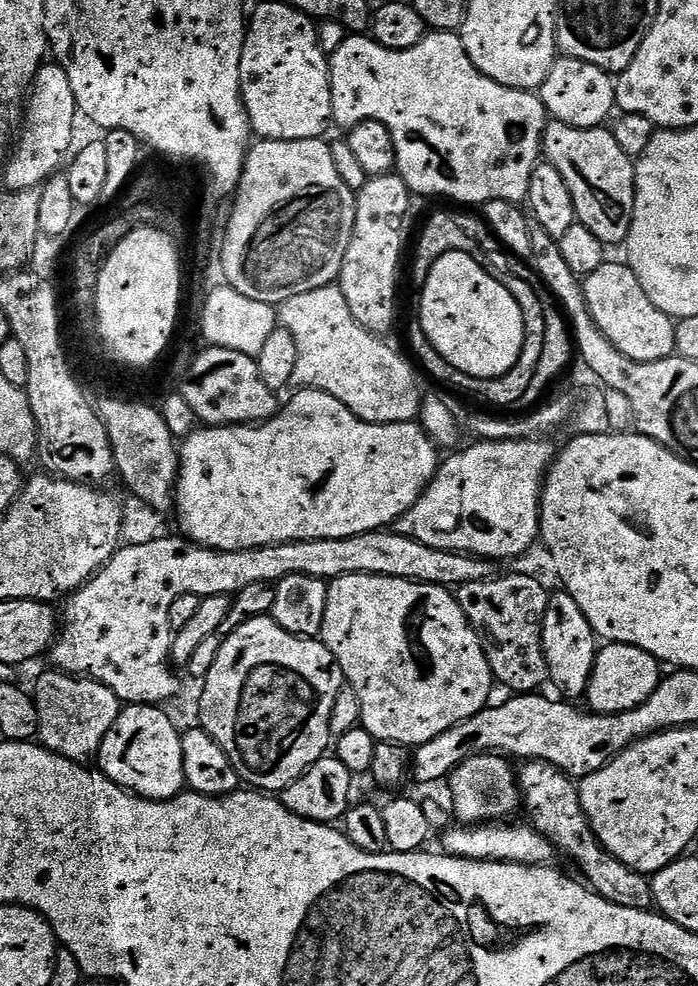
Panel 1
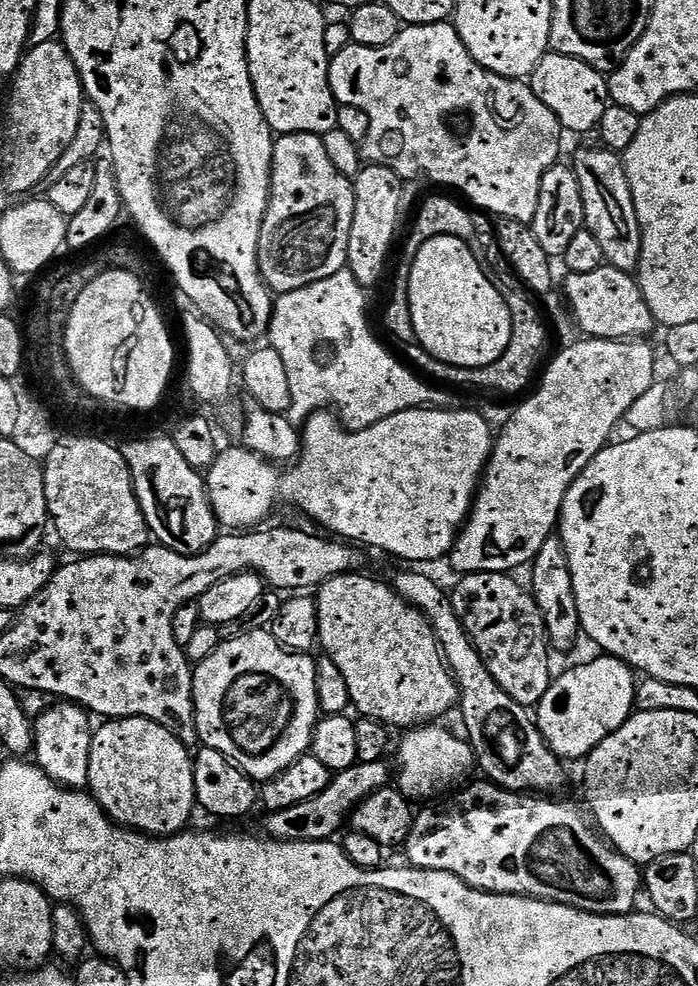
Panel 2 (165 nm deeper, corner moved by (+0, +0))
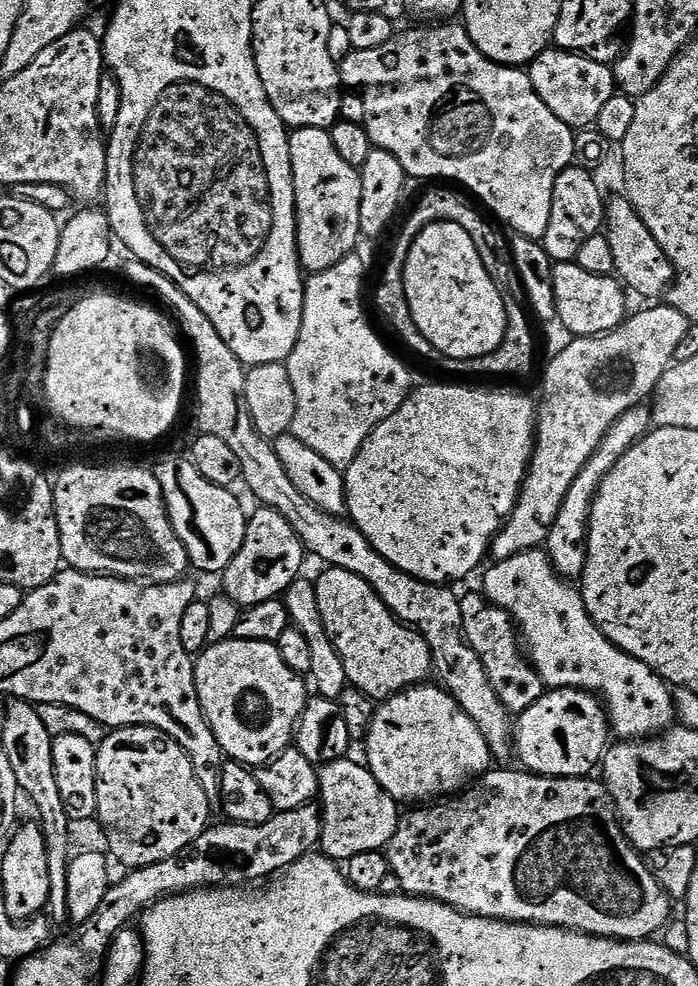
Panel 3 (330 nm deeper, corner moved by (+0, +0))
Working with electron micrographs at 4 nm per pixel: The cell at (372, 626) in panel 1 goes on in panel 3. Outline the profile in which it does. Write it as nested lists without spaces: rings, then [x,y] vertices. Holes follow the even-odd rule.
[[[325,567],[323,571],[324,573],[314,580],[318,594],[318,610],[322,614],[326,634],[330,642],[334,642],[334,650],[338,650],[342,666],[346,666],[349,685],[366,693],[373,700],[383,702],[389,696],[397,696],[405,688],[415,688],[417,684],[425,683],[433,671],[432,651],[419,631],[405,624],[403,620],[396,619],[396,615],[384,605],[382,598],[378,598],[375,590],[366,582],[362,582],[358,574],[350,574],[350,570],[341,568]]]

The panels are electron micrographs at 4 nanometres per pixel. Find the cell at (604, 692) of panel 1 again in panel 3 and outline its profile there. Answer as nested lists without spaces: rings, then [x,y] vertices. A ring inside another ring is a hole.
[[[554,688],[545,691],[542,698],[538,698],[538,702],[534,702],[534,706],[530,706],[530,710],[519,713],[518,719],[514,724],[514,756],[518,761],[521,760],[523,767],[527,771],[538,775],[538,776],[558,776],[561,778],[584,778],[589,774],[595,773],[597,771],[598,765],[603,761],[606,749],[610,744],[610,725],[608,722],[607,711],[599,699],[591,692],[584,692],[580,688]]]

